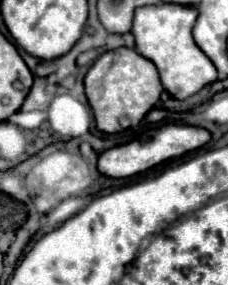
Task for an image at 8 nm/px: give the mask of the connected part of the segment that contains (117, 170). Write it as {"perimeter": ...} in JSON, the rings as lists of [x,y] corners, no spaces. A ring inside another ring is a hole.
{"perimeter":[[[169,124],[169,126],[163,126],[163,128],[143,136],[139,140],[133,140],[133,142],[105,150],[99,156],[99,172],[105,176],[111,176],[111,178],[127,178],[127,176],[145,172],[145,170],[149,170],[149,168],[153,168],[153,166],[169,160],[169,158],[177,158],[177,156],[183,156],[191,150],[197,150],[197,148],[205,146],[209,140],[211,140],[211,132],[205,128],[185,126],[185,124],[183,126]]]}

